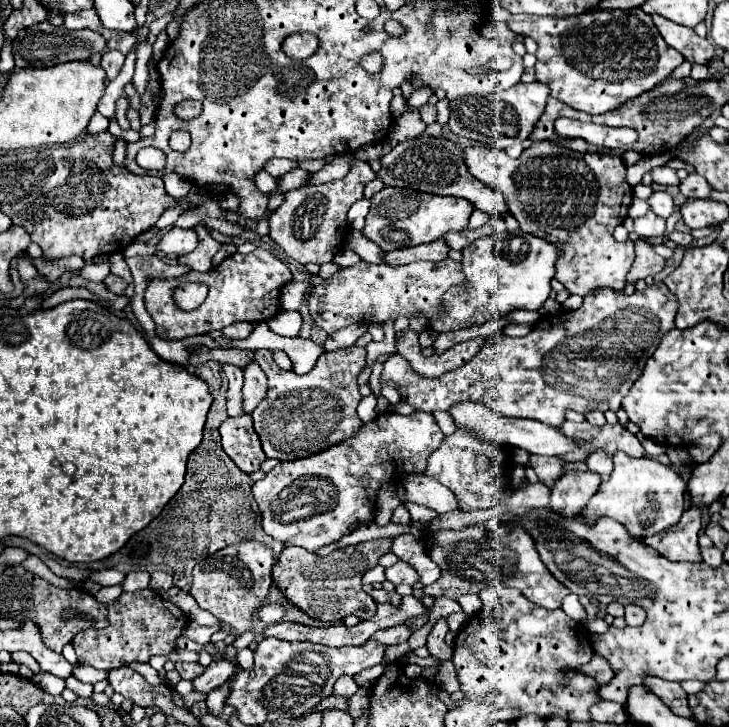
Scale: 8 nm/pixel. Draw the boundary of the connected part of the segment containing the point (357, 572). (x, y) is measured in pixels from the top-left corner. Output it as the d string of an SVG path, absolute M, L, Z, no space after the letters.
M379 538L361 542L355 546L345 546L329 556L309 554L297 546L289 546L281 552L277 564L273 566L275 584L285 592L285 596L299 606L303 612L317 620L341 622L341 618L355 614L361 620L369 620L375 616L375 600L363 592L361 576L373 568L381 554L389 552L393 546L393 538Z

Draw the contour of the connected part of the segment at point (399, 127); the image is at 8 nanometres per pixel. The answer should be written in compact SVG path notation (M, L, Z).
M403 112L399 118L395 118L389 136L395 138L395 142L405 142L409 138L419 138L423 130L425 124L417 112Z

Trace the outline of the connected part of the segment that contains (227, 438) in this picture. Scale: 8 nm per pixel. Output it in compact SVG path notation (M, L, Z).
M249 414L227 418L219 426L219 434L223 450L243 472L253 474L259 470L265 460L265 454L261 450L259 436L253 428L253 418Z

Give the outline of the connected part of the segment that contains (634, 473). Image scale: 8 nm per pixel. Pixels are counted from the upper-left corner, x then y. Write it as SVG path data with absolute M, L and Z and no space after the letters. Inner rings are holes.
M615 452L613 464L615 468L611 472L611 478L607 482L601 482L597 494L585 508L585 520L589 524L601 516L611 516L613 520L627 526L627 530L637 538L645 538L679 522L685 510L683 494L687 484L671 466L665 466L651 456L631 458L625 452Z

